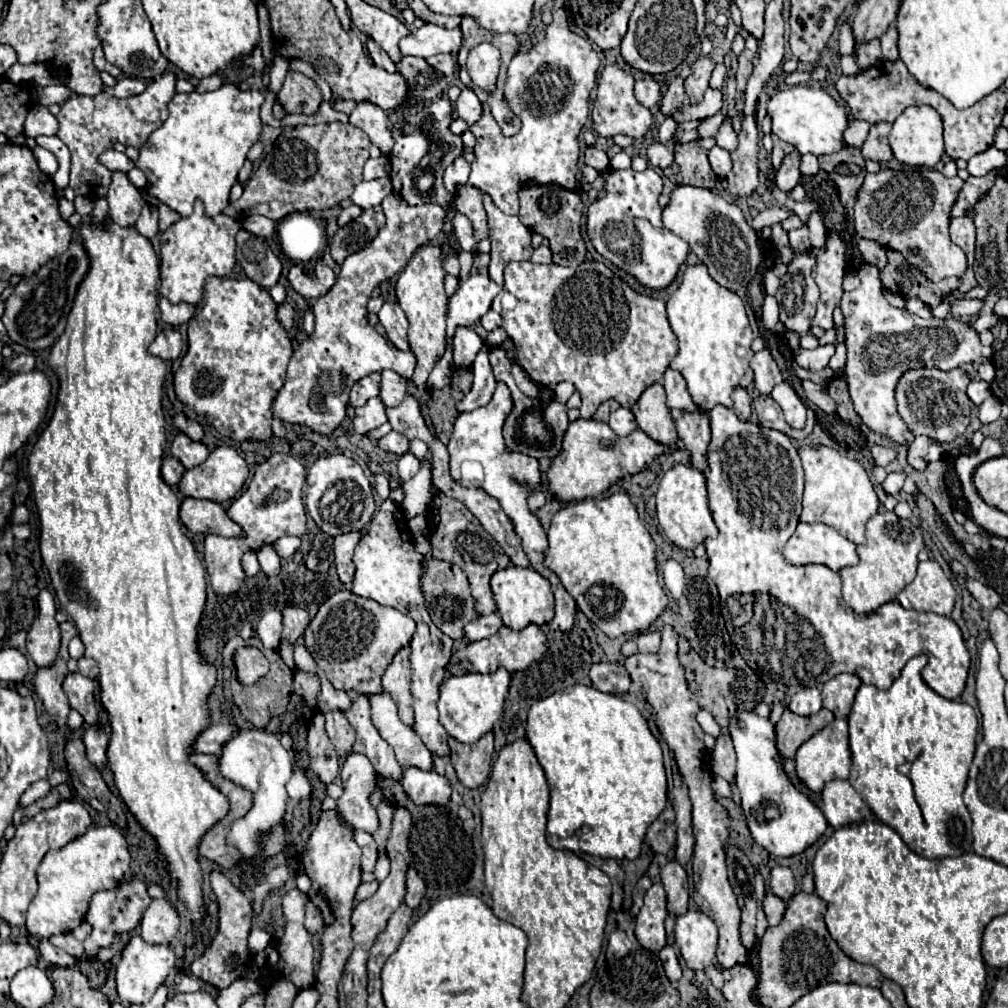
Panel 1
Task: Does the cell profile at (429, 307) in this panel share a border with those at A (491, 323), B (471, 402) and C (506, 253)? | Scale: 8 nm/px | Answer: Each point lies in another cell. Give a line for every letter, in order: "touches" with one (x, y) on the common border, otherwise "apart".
A: apart
B: apart
C: apart

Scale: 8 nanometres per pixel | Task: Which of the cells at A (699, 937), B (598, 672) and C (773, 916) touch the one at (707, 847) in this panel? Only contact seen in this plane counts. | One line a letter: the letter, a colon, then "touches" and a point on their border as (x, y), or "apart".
A: touches (716, 930)
B: touches (627, 672)
C: apart

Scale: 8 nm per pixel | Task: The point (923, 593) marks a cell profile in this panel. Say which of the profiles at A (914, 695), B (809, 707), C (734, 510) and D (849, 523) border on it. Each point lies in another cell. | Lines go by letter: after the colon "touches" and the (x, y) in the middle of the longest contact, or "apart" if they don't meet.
A: apart
B: apart
C: touches (921, 611)
D: apart

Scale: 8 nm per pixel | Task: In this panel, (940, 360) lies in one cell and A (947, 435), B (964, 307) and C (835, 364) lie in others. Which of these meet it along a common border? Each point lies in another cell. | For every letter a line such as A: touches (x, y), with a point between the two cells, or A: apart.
A: touches (897, 384)
B: touches (956, 317)
C: touches (845, 351)

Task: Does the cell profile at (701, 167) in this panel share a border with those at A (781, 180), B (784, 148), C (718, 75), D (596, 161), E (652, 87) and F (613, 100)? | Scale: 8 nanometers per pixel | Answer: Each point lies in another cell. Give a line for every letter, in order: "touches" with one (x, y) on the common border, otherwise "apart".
A: apart
B: apart
C: apart
D: apart
E: apart
F: apart

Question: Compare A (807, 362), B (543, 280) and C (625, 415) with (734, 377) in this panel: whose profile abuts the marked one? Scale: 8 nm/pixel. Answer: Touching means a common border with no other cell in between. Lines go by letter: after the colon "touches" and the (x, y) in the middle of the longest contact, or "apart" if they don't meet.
A: apart
B: touches (673, 333)
C: apart

